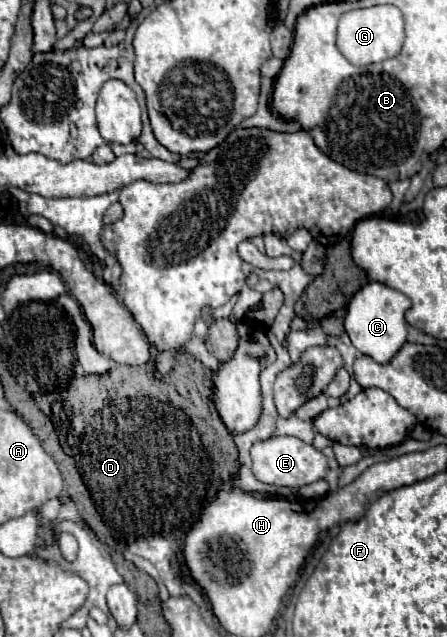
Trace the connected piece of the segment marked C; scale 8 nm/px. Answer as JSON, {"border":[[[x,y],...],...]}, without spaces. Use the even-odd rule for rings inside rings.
{"border":[[[370,282],[364,288],[360,288],[348,304],[348,314],[344,320],[346,334],[362,354],[374,358],[378,364],[386,364],[388,360],[392,360],[392,356],[396,356],[396,352],[406,342],[408,322],[404,314],[408,310],[410,310],[410,300],[404,294],[392,290],[386,284]]]}

